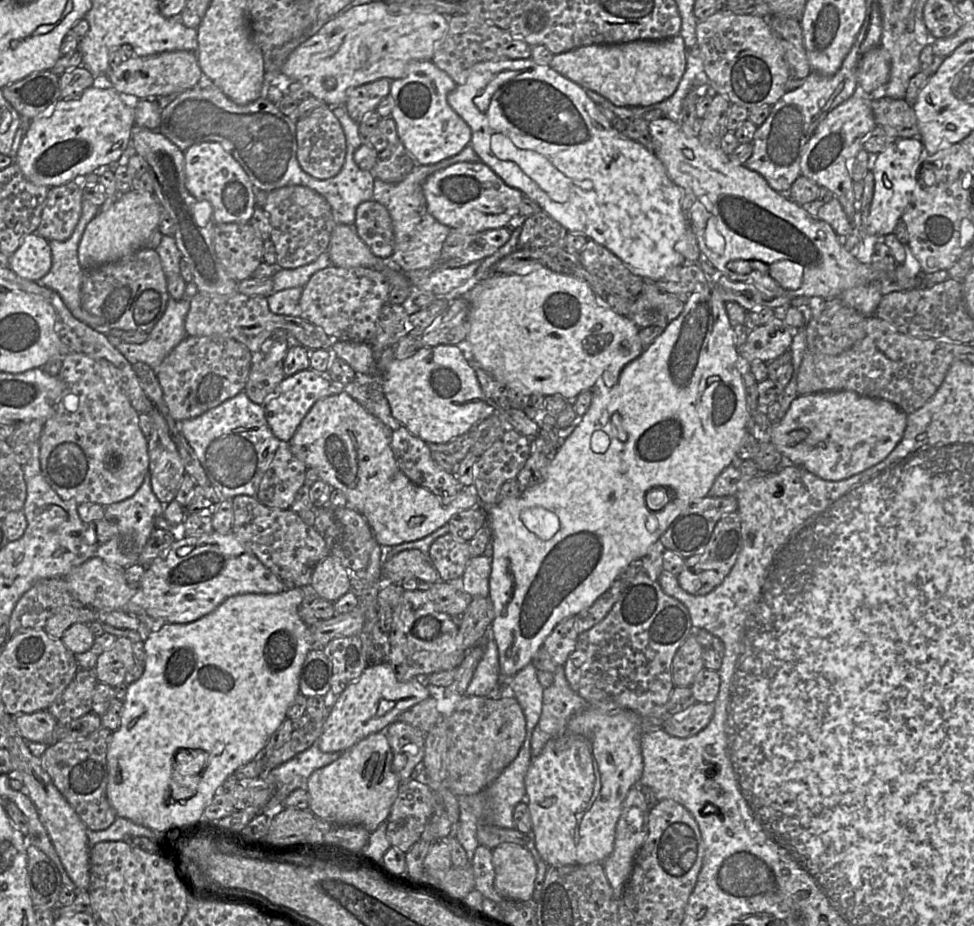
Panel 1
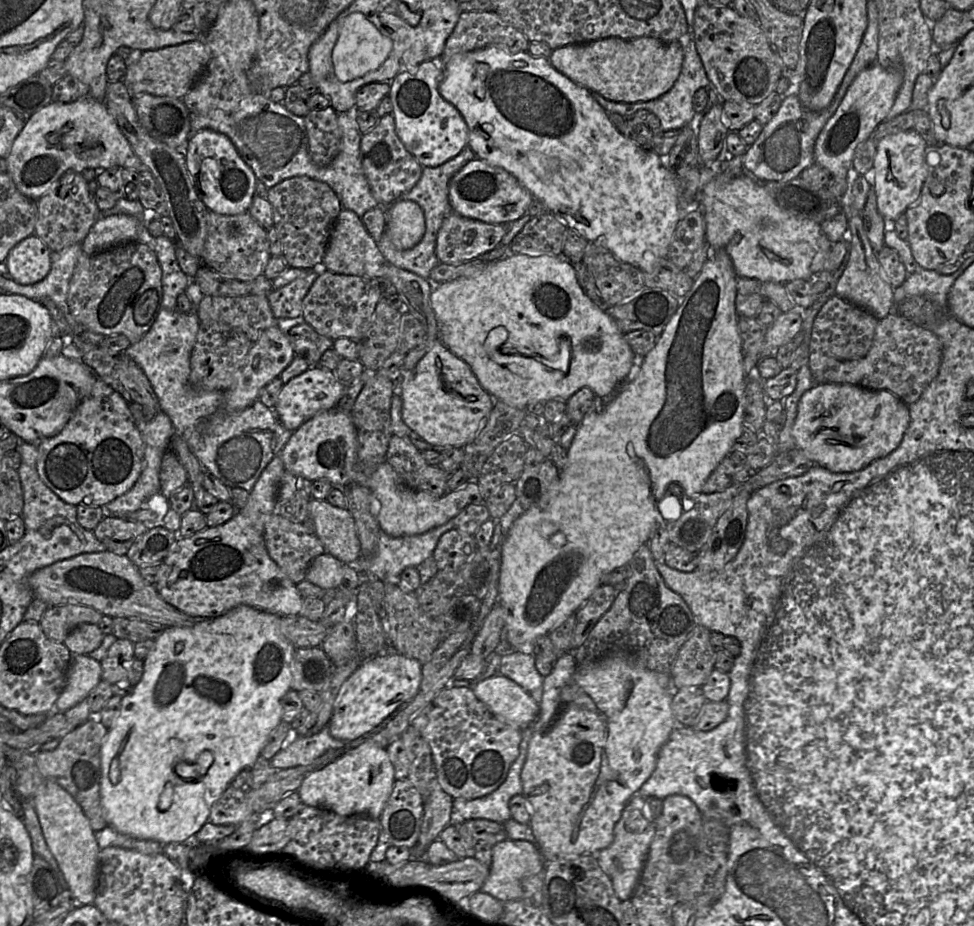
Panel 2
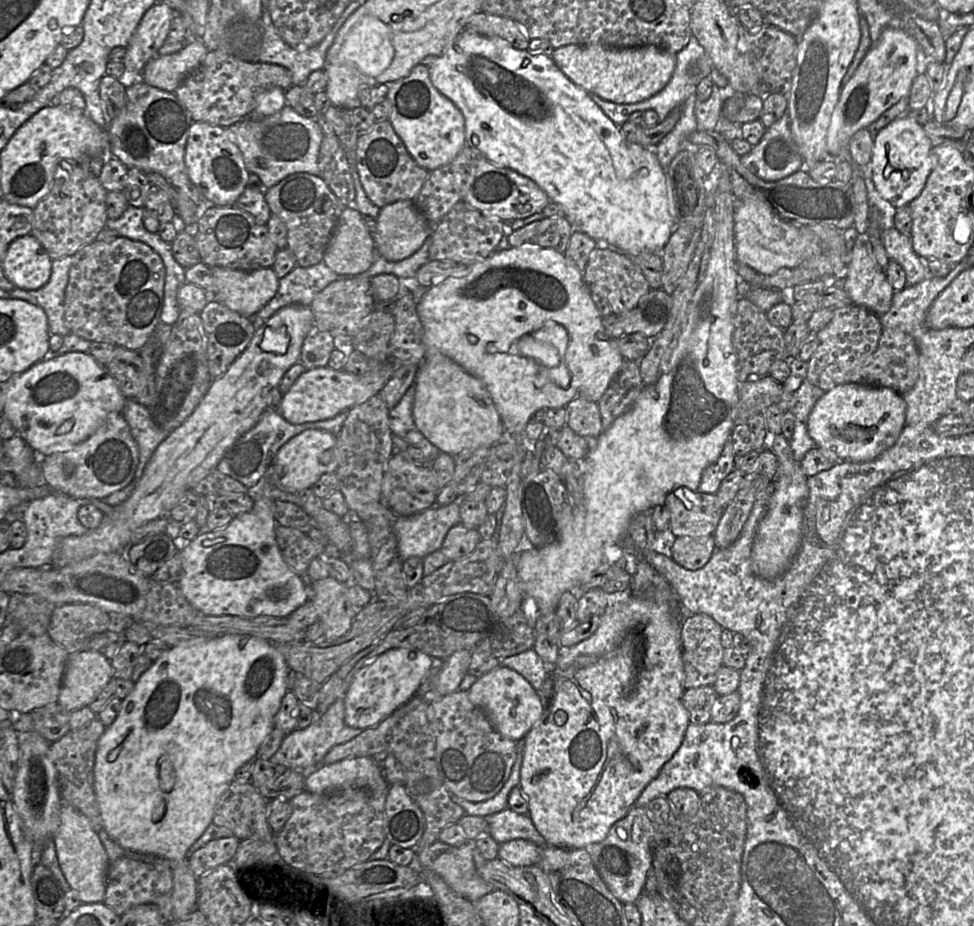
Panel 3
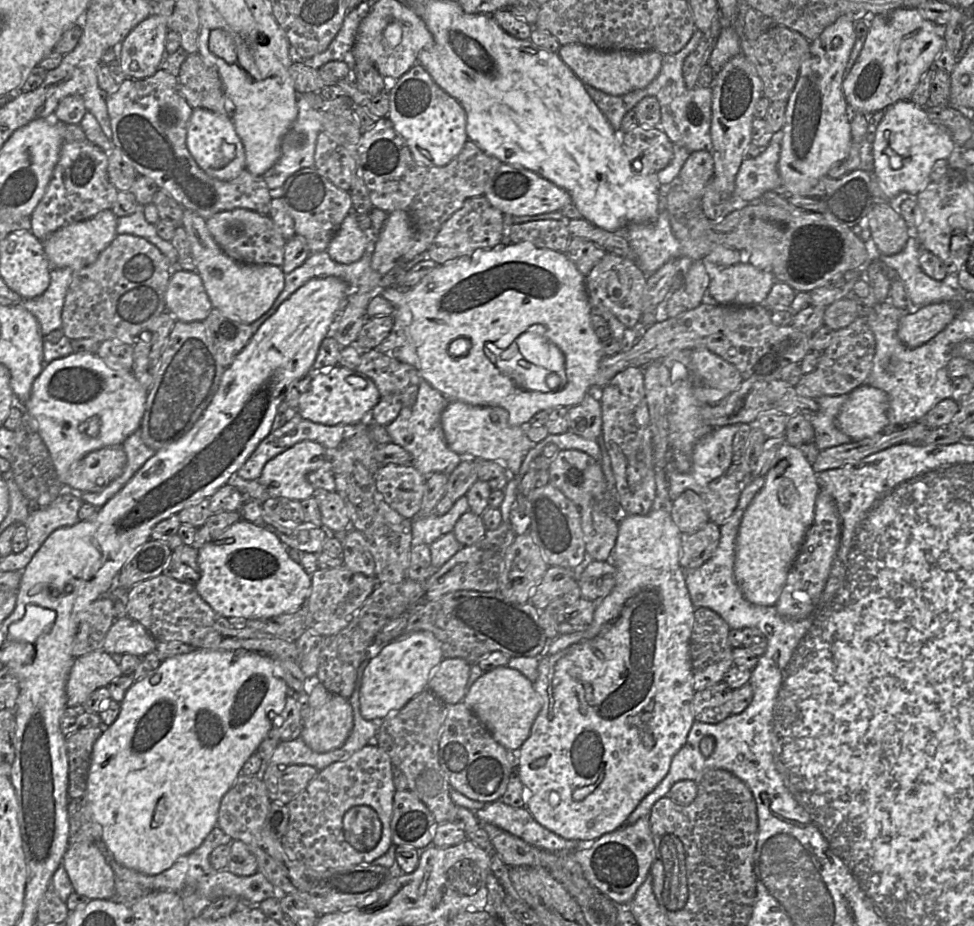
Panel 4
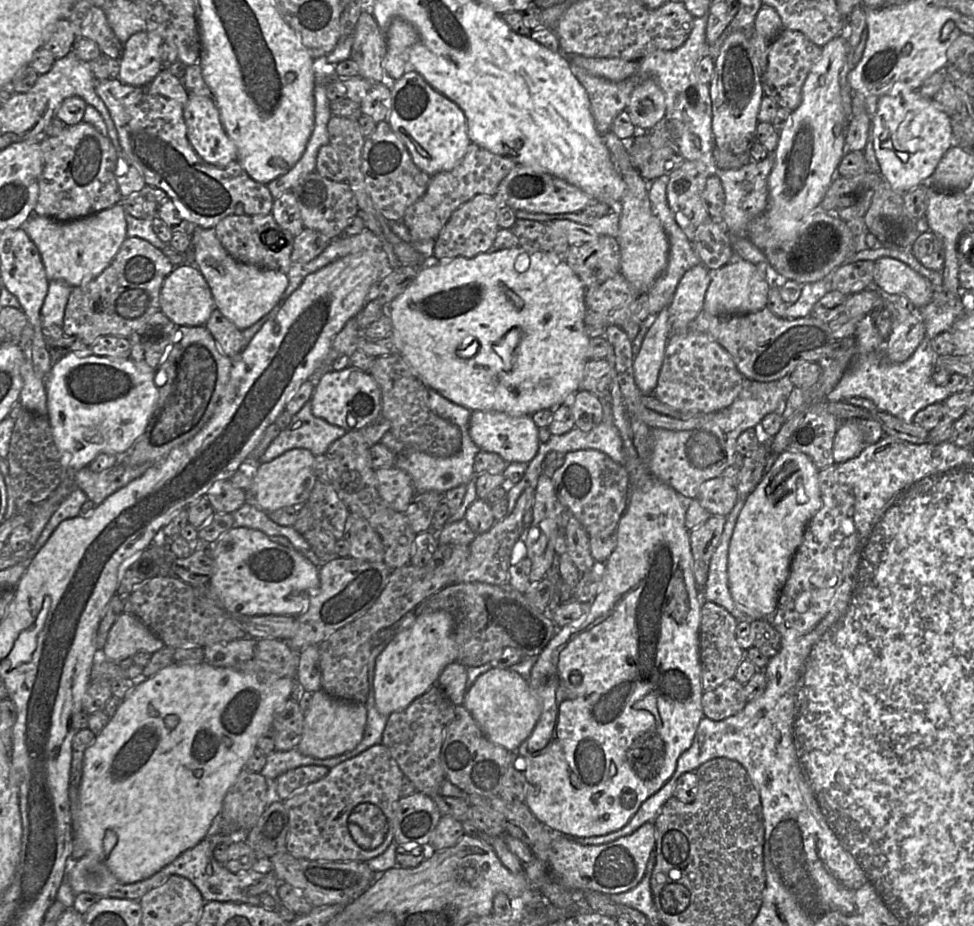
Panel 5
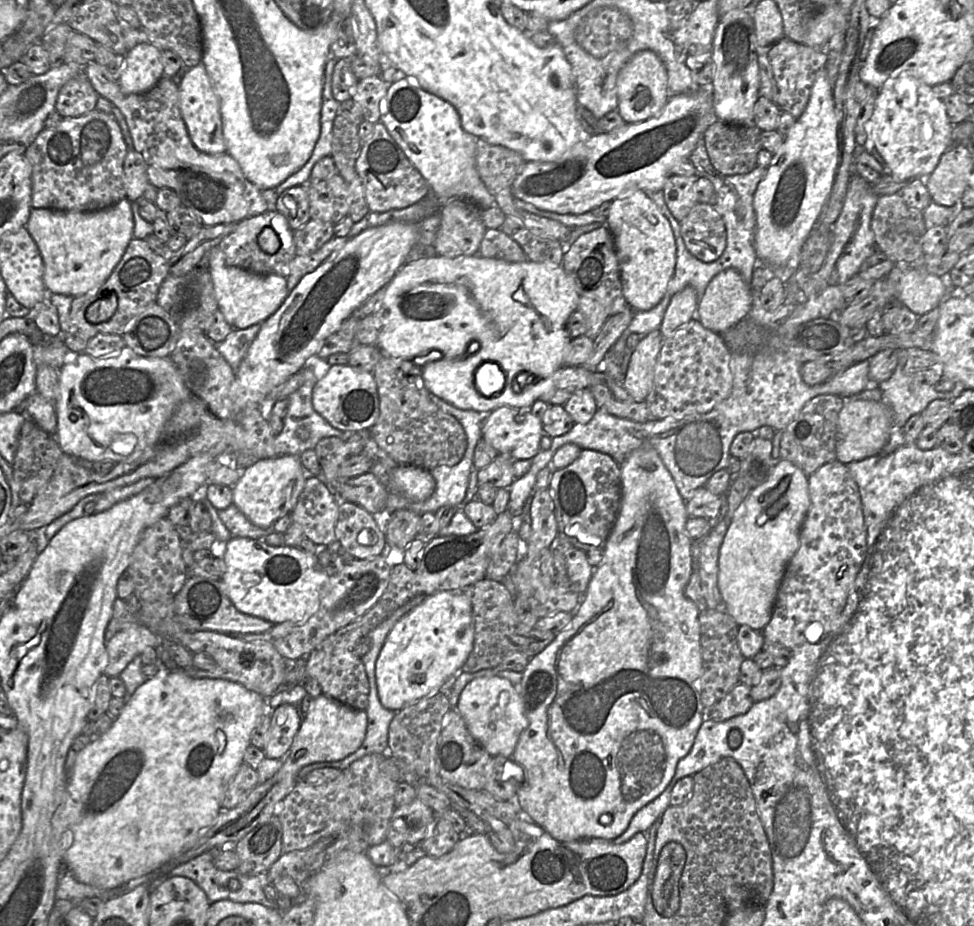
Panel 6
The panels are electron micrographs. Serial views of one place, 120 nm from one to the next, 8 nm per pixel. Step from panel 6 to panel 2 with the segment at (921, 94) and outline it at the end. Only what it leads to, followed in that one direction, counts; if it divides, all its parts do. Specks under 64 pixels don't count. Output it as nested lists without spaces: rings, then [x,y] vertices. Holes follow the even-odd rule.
[[[914,129],[887,135],[877,140],[873,162],[875,171],[874,191],[878,211],[884,219],[895,221],[909,207],[917,203],[927,177],[925,162],[925,149],[927,146],[926,141]]]

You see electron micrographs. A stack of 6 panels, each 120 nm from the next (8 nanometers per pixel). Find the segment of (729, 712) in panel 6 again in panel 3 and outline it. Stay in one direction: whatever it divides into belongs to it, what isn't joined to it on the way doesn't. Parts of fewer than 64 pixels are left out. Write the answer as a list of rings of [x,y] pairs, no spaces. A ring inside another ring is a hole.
[[[700,686],[687,689],[683,693],[683,705],[689,714],[689,722],[703,725],[710,722],[712,705],[718,698],[713,686]]]

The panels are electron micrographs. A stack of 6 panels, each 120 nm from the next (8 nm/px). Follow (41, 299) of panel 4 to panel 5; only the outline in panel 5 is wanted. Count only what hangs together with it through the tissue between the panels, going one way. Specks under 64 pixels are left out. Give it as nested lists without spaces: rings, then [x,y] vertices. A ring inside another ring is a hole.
[[[61,280],[49,282],[48,293],[41,307],[42,325],[58,325],[63,328],[65,308],[72,288]]]

